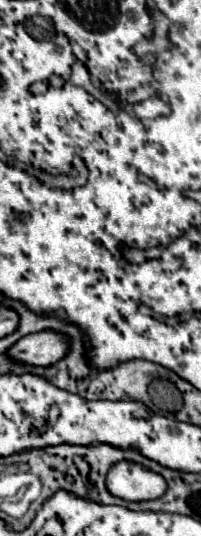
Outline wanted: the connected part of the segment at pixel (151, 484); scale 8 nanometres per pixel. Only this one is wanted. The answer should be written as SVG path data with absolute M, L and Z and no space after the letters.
M116 462L106 478L108 490L114 496L124 500L152 500L160 498L166 492L166 480L162 474L156 474L136 462Z

